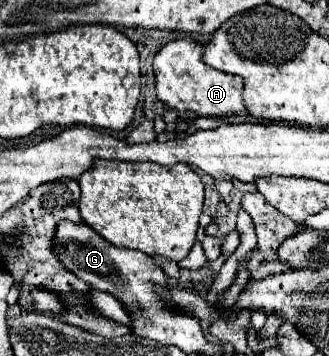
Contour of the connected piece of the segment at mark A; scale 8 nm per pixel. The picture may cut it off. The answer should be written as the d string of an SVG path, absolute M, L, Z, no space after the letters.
M173 40L165 44L153 62L155 68L155 80L157 80L157 98L167 104L169 108L177 112L195 112L197 116L209 116L209 118L227 118L233 114L241 114L243 100L243 80L241 76L223 74L211 66L207 66L203 60L203 46L193 40Z

